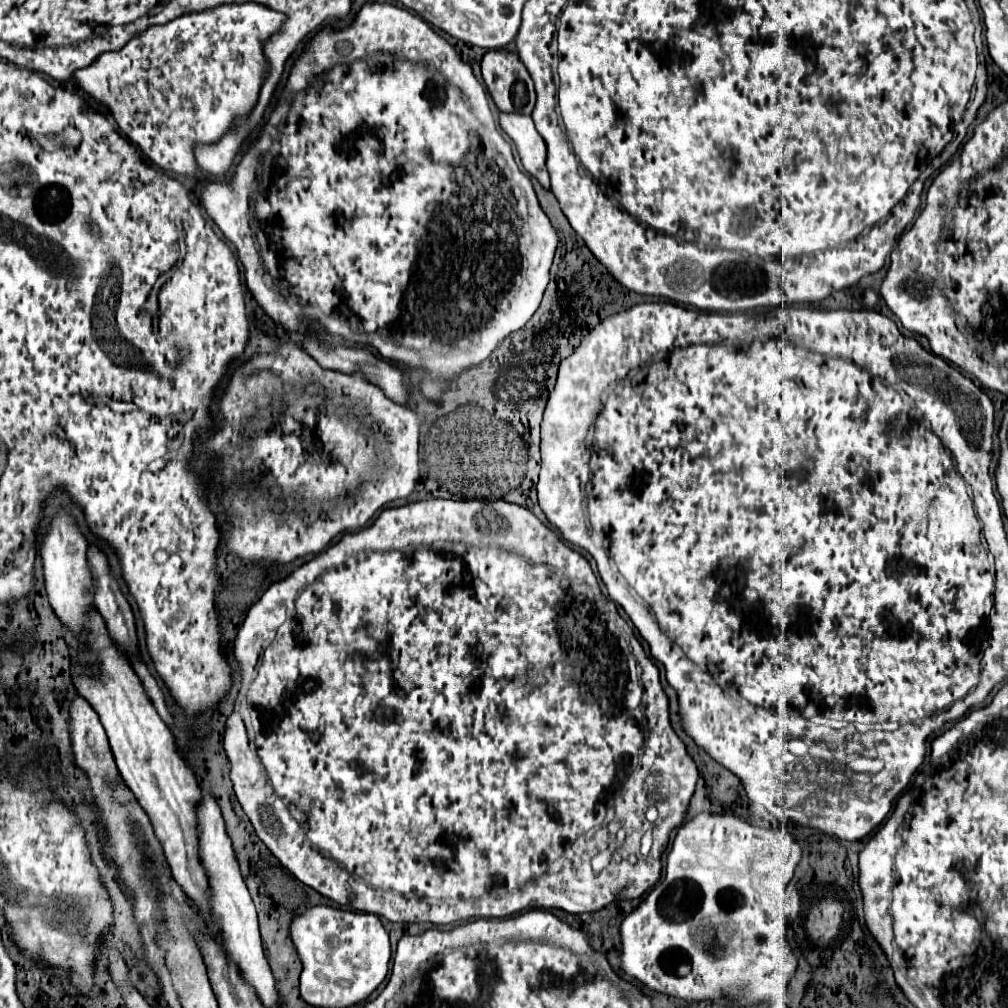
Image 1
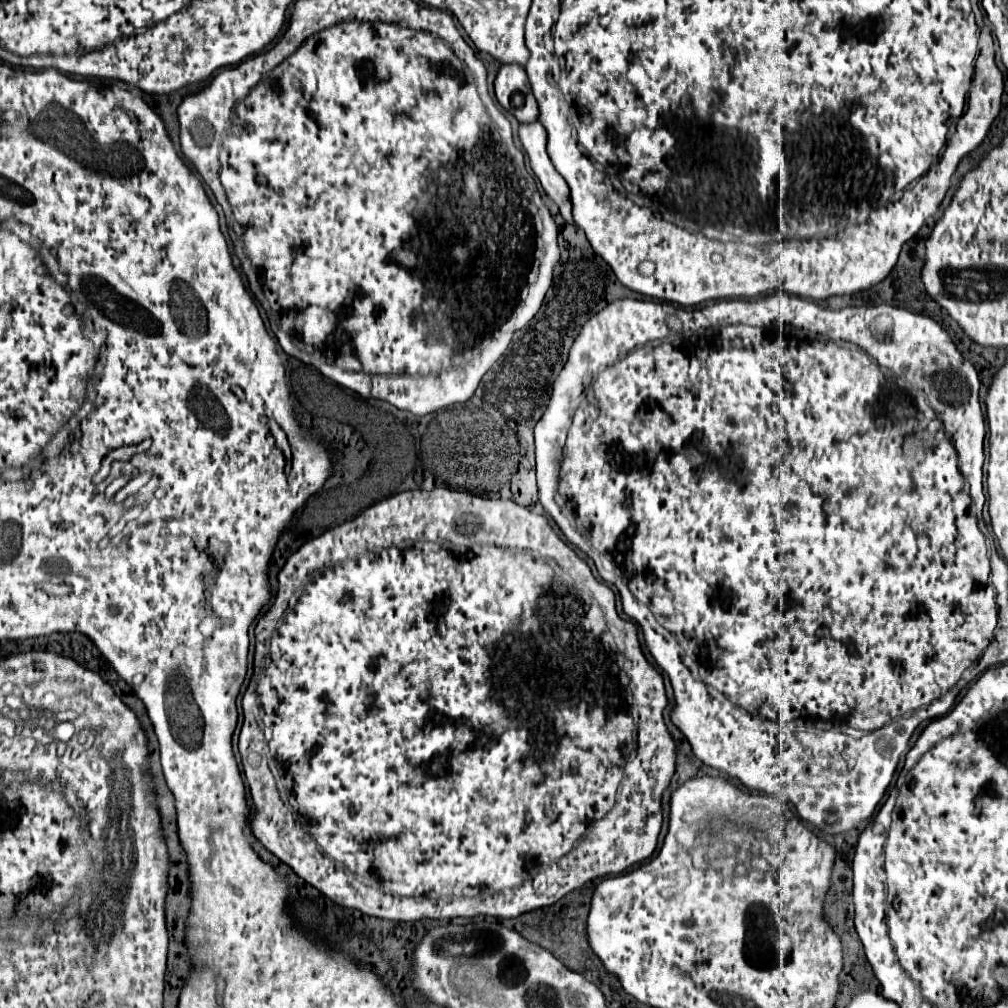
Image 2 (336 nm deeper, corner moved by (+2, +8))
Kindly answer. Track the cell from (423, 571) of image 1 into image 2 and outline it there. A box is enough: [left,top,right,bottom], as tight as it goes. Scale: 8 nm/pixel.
[239,487,677,921]

